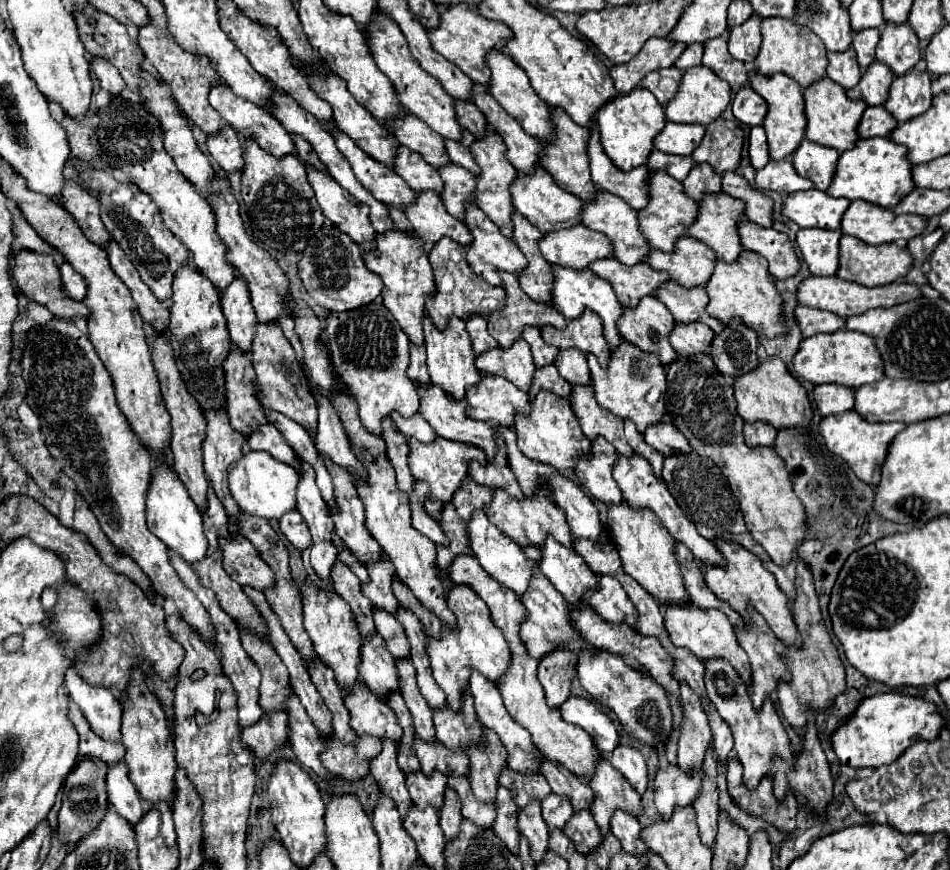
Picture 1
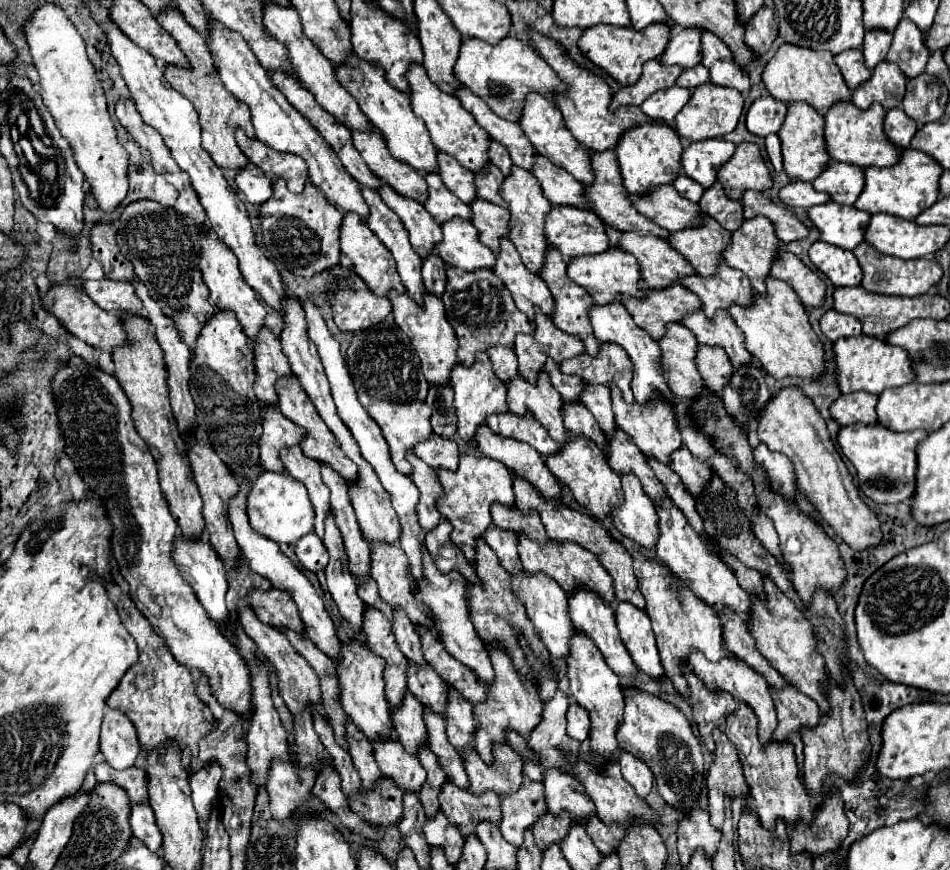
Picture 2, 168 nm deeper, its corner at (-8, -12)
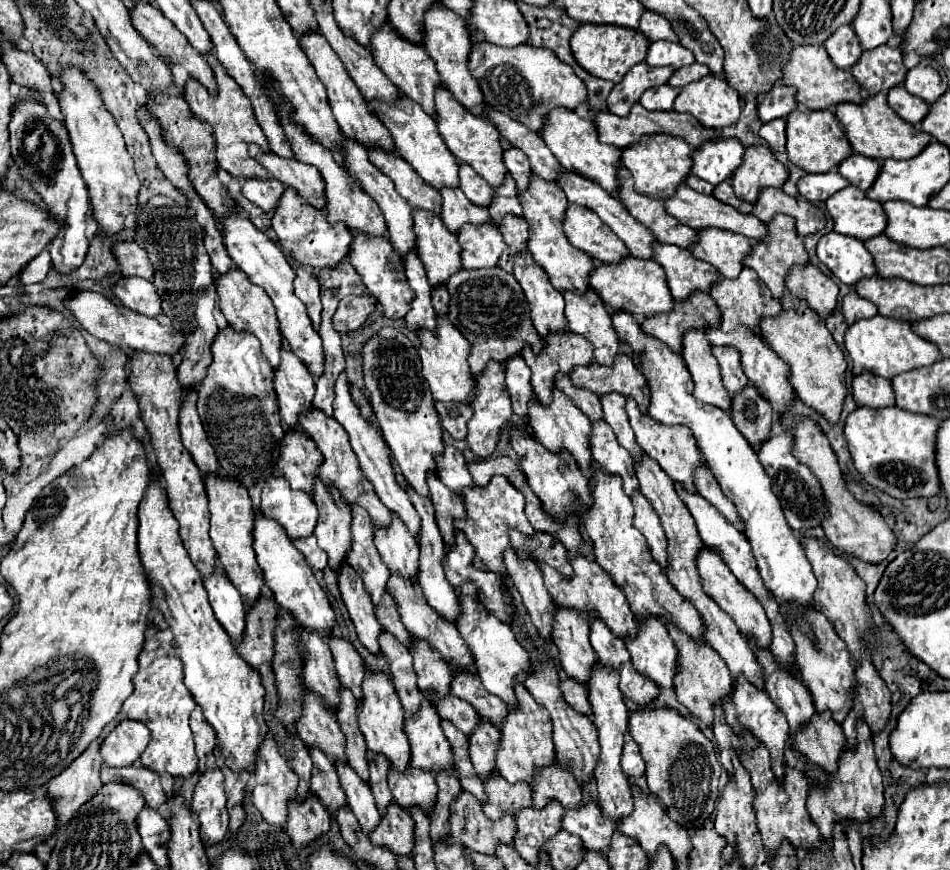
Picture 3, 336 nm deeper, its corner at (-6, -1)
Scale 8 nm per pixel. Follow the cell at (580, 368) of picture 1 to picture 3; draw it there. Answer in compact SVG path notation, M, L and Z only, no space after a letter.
M609 394L609 396L601 396L601 404L603 404L605 422L613 428L617 442L623 444L625 450L629 450L633 460L637 460L637 456L643 456L645 452L637 444L633 430L629 426L629 418L627 418L627 412L625 412L625 398L619 396L619 394Z

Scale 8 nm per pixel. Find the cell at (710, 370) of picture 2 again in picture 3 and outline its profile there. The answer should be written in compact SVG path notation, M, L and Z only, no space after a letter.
M713 346L713 356L717 358L721 366L723 384L731 394L739 394L749 380L745 378L745 372L741 368L741 354L735 348L729 346Z

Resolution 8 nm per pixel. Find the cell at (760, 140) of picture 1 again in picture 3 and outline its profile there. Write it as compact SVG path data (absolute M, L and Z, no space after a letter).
M777 118L761 126L759 136L769 144L775 152L785 152L785 118Z

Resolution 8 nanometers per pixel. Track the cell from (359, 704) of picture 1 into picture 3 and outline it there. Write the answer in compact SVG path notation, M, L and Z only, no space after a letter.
M391 768L389 788L395 796L395 802L405 810L417 806L419 810L429 814L429 808L433 808L433 800L437 800L435 776L425 770L407 768L407 772L397 772Z

